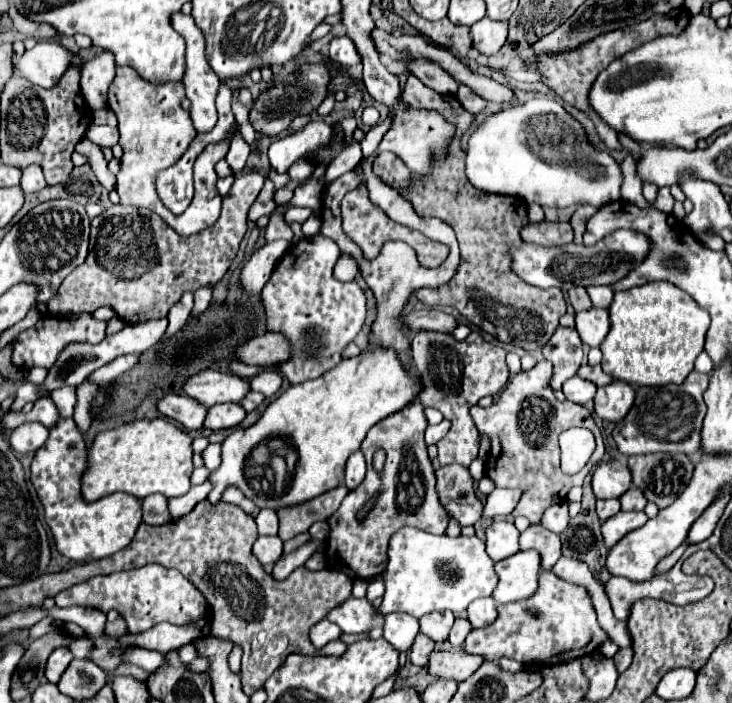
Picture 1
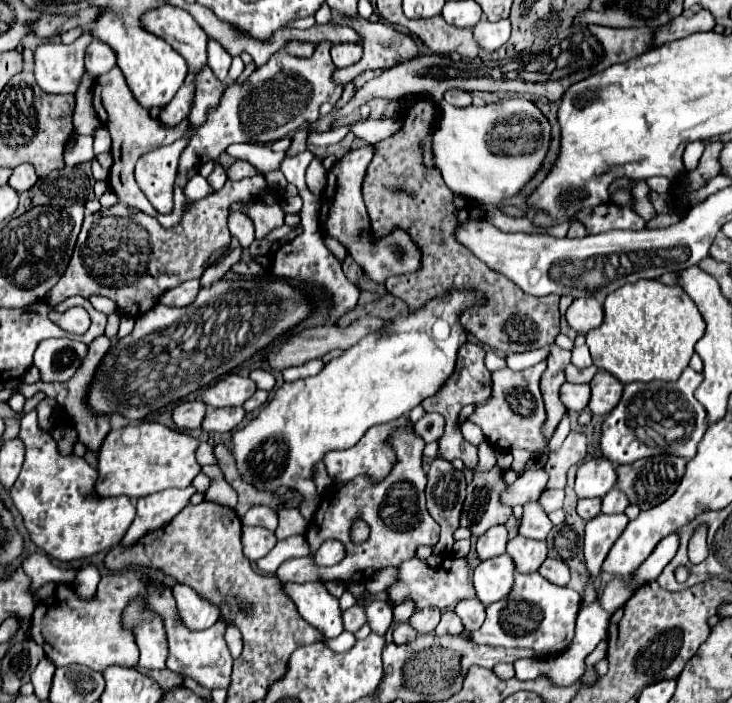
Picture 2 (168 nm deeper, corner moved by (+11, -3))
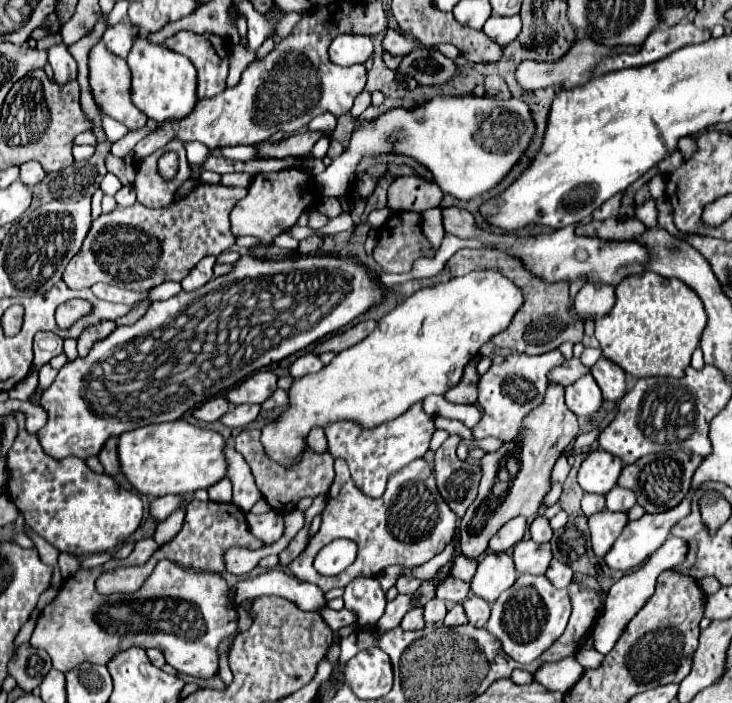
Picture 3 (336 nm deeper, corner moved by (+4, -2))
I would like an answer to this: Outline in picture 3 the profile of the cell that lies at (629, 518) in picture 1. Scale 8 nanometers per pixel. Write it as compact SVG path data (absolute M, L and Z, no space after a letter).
M602 510L588 518L592 548L596 556L604 556L608 552L608 548L620 536L626 522L628 522L628 516L624 512L610 512L610 510Z

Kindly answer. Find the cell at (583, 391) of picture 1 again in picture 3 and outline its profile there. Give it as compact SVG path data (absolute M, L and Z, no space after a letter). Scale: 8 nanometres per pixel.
M584 374L566 390L566 406L580 418L592 418L602 408L602 390L590 374Z

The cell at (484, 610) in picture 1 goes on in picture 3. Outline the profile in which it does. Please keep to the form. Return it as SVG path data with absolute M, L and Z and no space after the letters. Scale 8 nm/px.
M470 596L466 602L464 602L464 610L466 610L466 616L468 616L468 622L476 628L484 628L488 618L490 618L490 604L478 596Z

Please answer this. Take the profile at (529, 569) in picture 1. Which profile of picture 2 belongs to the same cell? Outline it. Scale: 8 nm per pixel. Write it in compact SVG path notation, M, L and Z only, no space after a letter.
M499 555L487 561L481 561L473 571L477 599L483 605L491 605L499 599L505 599L515 583L515 563L509 555Z

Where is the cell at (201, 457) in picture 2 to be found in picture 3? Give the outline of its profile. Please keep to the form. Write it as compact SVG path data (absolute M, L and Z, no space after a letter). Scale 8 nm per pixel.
M226 446L226 454L228 454L228 478L234 486L234 504L242 510L242 512L250 512L250 508L262 498L260 490L254 484L254 476L250 472L250 466L244 462L244 458L240 458L240 454L236 454L236 450L232 446Z

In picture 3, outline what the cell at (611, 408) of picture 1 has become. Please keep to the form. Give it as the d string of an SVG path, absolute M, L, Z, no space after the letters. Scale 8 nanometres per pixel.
M600 358L590 374L594 376L594 380L598 382L602 394L604 394L604 400L608 402L618 402L624 394L626 394L626 374L624 370L620 370L620 366L616 366L612 360L608 358Z

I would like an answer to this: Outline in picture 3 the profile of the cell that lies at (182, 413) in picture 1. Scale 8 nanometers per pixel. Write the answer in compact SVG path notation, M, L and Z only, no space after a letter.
M216 396L208 402L204 402L200 408L194 410L194 416L198 420L204 420L204 422L216 422L220 420L226 412L230 410L230 402L224 398L224 396Z

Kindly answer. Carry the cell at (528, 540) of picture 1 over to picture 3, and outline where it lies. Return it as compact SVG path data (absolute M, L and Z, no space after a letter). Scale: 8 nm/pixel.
M522 540L514 546L516 572L522 574L544 574L552 560L550 544L536 544L532 540Z

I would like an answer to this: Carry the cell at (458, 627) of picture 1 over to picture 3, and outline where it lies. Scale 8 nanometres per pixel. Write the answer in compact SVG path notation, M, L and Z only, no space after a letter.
M456 604L448 614L446 614L446 618L444 618L444 624L446 626L458 626L458 624L466 624L468 622L468 618L466 618L466 612L464 612L464 608L460 606L460 604Z

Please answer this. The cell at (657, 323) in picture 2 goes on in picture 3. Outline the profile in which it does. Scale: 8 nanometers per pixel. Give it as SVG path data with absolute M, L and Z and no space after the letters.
M656 272L632 274L632 276L624 278L616 286L616 294L614 294L614 286L610 286L610 284L586 282L580 288L580 292L576 294L574 306L576 306L578 314L600 316L600 318L596 318L596 334L594 336L600 342L602 354L608 360L612 360L614 364L618 364L626 374L636 376L636 378L646 378L646 376L680 378L684 374L684 370L690 366L690 356L698 348L702 330L704 330L706 320L708 320L706 312L702 308L702 300L698 298L698 294L688 284L684 284L678 278L664 278Z

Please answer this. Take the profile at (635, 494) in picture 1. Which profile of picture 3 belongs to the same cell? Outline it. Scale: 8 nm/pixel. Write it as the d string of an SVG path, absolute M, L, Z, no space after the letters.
M614 486L606 494L606 508L612 512L628 512L634 504L636 504L636 494L632 494L632 490Z

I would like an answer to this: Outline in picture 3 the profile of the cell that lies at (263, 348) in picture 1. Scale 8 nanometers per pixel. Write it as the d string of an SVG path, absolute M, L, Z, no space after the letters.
M372 320L358 322L356 326L330 336L328 340L324 340L324 342L320 342L316 346L316 354L322 354L322 352L334 352L334 354L338 354L338 352L342 352L342 350L346 350L346 348L362 342L372 332L372 324L374 324Z

